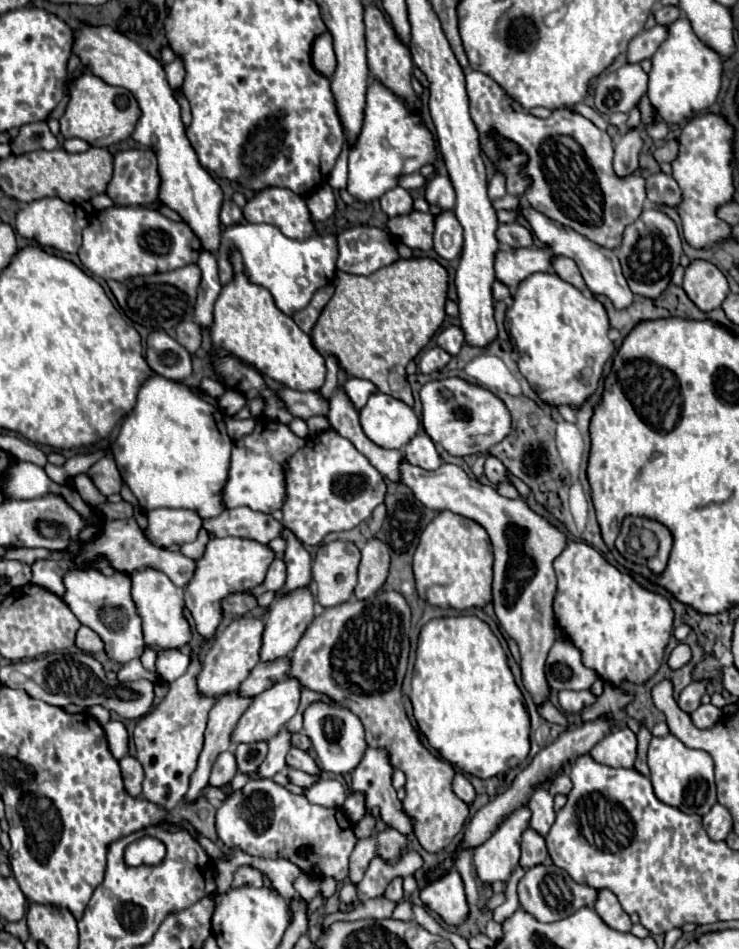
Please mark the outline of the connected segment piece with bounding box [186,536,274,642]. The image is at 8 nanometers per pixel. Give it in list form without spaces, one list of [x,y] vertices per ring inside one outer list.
[[[212,538],[204,556],[196,562],[196,572],[186,586],[186,608],[192,612],[198,634],[208,642],[222,626],[222,600],[236,592],[248,592],[260,586],[266,578],[266,570],[274,560],[274,552],[254,540],[242,538]]]

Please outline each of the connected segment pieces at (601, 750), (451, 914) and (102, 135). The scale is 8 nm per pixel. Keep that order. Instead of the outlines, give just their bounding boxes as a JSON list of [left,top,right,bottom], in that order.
[[590,728,636,768],[420,868,468,924],[60,72,140,148]]

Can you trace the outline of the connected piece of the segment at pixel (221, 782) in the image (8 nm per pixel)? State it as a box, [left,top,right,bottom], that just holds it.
[210,750,236,786]

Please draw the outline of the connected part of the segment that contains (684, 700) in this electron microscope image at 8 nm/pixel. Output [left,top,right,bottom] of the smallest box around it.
[678,680,710,712]

